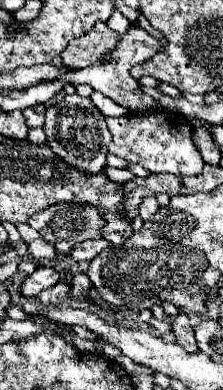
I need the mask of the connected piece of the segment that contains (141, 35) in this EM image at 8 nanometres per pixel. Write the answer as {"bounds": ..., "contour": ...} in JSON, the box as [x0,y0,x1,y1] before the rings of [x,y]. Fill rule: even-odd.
{"bounds":[65,23,161,113],"contour":[[[133,23],[133,25],[129,27],[129,31],[119,39],[117,47],[111,51],[111,55],[109,55],[107,59],[101,59],[101,61],[97,61],[97,63],[91,65],[91,67],[79,69],[77,75],[69,75],[69,79],[65,79],[65,83],[73,83],[73,85],[77,85],[77,83],[89,83],[95,91],[101,91],[103,95],[111,97],[113,101],[117,101],[117,103],[129,107],[131,113],[145,113],[147,107],[157,107],[157,105],[155,105],[153,97],[149,97],[149,95],[145,95],[145,93],[139,91],[139,83],[129,75],[129,71],[131,71],[133,65],[143,63],[145,59],[153,57],[153,55],[159,53],[159,51],[161,51],[161,41],[159,41],[157,37],[149,35],[149,33],[147,33],[143,27],[139,27],[137,23]]]}

